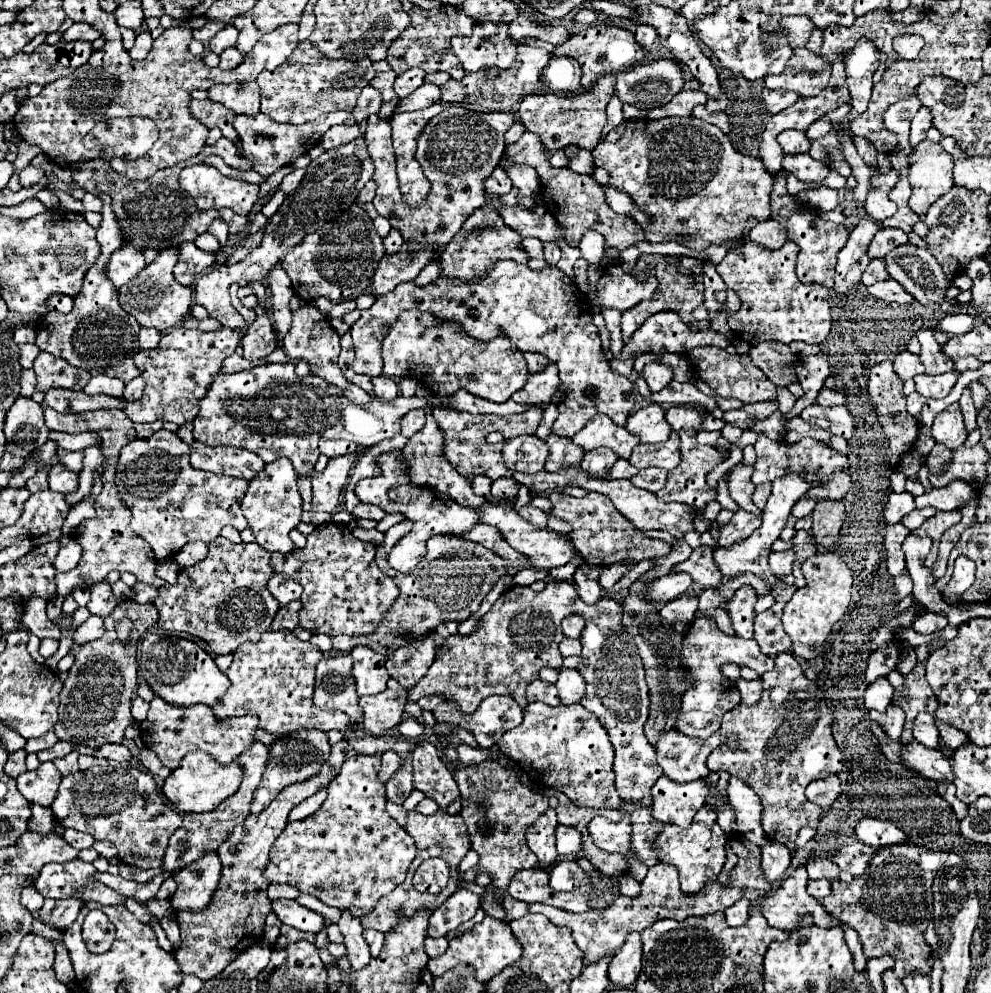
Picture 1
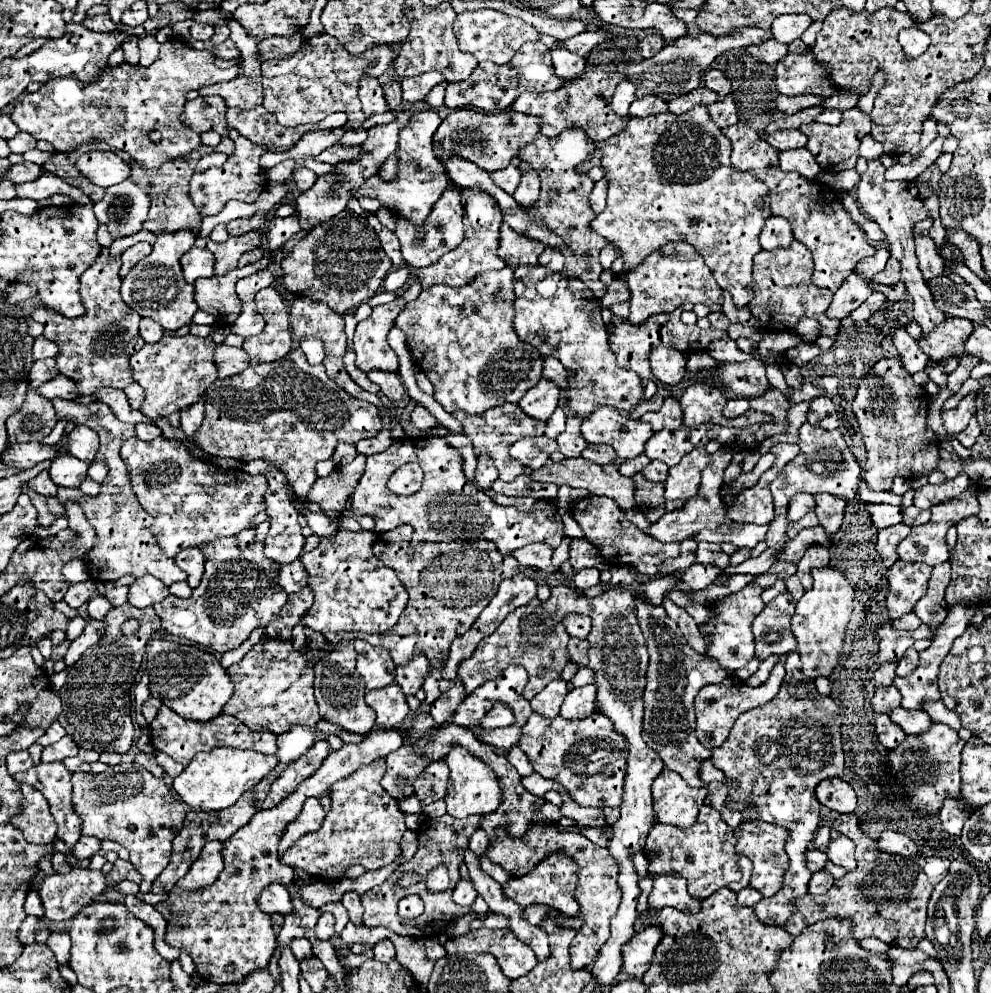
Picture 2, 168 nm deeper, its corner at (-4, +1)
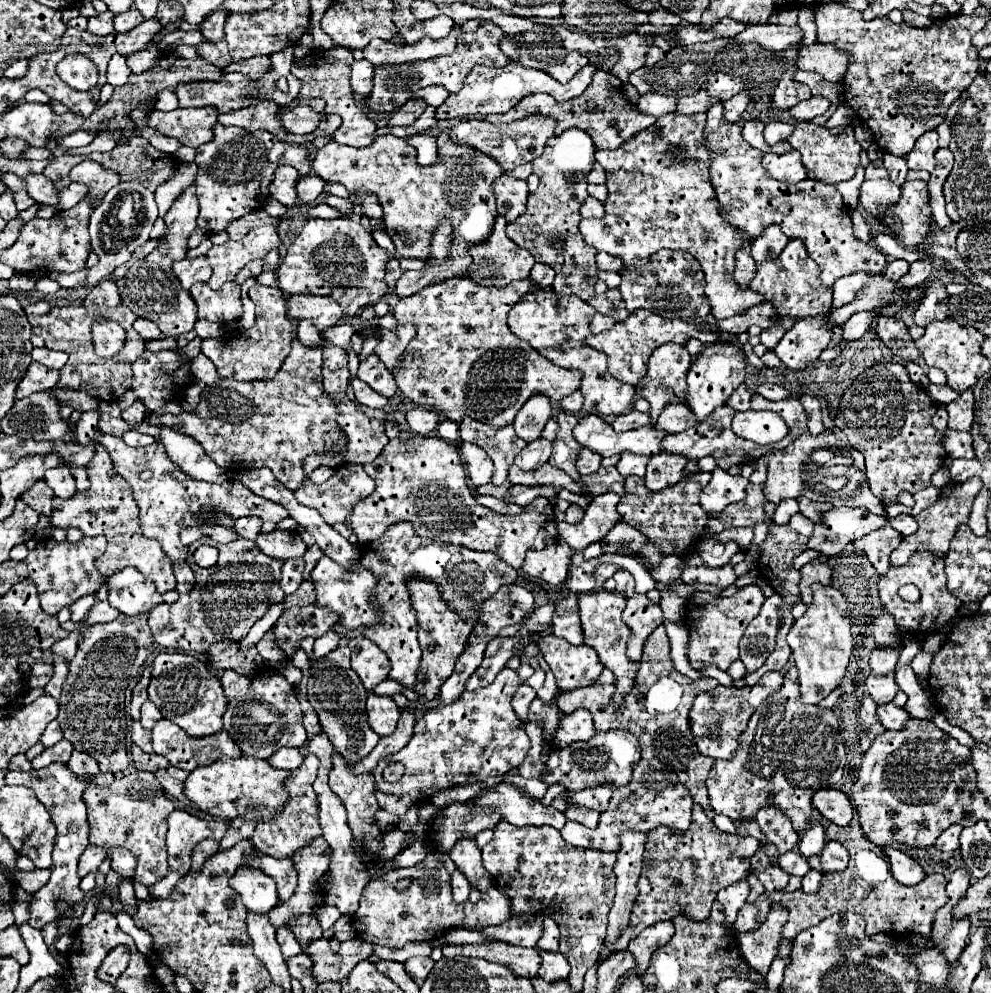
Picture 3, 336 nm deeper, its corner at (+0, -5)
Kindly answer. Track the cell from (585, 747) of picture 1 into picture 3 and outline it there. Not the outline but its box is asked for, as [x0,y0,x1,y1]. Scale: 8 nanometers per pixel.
[544,730,640,792]

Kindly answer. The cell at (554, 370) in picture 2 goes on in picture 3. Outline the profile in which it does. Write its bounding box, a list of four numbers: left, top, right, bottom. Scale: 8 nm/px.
[560,392,582,412]

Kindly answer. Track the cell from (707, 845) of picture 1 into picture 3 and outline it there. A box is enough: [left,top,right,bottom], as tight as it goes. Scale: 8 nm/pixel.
[600,806,760,958]

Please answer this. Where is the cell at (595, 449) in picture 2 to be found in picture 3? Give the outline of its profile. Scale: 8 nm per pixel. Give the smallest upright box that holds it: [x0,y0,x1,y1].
[576,448,602,474]

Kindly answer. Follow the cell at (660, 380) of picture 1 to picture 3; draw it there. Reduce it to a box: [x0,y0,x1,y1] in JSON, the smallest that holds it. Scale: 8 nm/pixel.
[636,344,692,424]

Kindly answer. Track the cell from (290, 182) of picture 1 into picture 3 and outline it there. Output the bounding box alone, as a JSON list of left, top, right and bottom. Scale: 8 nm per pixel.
[296,174,326,204]

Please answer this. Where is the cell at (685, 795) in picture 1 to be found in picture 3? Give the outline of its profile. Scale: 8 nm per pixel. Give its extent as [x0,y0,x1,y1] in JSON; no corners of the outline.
[560,758,692,852]

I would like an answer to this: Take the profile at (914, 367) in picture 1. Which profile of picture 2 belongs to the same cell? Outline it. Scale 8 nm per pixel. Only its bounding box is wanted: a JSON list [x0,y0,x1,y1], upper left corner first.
[894,328,928,374]

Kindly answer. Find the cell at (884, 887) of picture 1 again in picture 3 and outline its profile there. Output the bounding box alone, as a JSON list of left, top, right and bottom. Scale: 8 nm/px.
[780,810,948,940]

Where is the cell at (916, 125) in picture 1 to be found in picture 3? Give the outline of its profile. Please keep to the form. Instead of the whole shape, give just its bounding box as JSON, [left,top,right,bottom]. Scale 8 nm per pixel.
[906,130,938,172]

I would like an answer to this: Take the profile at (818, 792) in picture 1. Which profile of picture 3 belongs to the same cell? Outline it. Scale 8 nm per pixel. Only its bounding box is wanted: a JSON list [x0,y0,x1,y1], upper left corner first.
[812,790,852,826]

